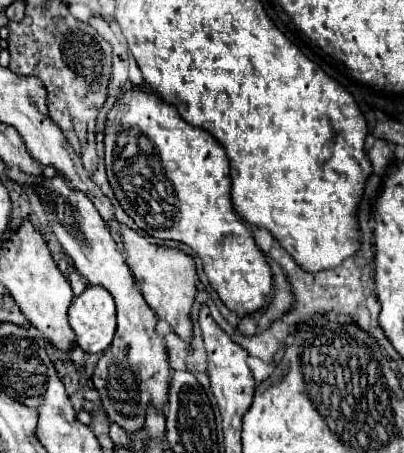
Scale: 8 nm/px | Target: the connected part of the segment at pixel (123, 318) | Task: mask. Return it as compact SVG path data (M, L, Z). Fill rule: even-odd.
M61 174L51 180L41 180L31 192L37 196L43 212L47 216L47 224L61 244L67 258L73 262L77 272L87 278L89 284L99 284L109 290L117 304L117 332L111 342L111 348L105 350L103 358L97 362L93 370L93 384L101 396L103 408L111 422L117 422L127 432L135 432L143 426L147 404L163 408L167 402L169 388L169 366L167 366L167 350L163 338L155 332L157 316L145 302L139 292L135 278L129 272L129 266L121 254L119 242L111 236L109 226L103 222L97 208L91 204L85 194L73 190Z

